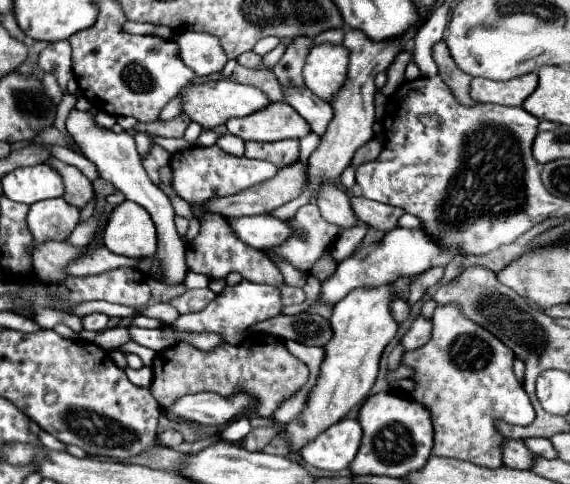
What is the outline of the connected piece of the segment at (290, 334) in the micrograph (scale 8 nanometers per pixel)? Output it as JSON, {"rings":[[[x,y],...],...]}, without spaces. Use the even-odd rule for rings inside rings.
{"rings":[[[297,314],[297,316],[273,316],[273,320],[263,320],[261,324],[253,324],[249,332],[265,332],[277,338],[293,338],[307,346],[325,346],[333,336],[329,322],[321,316],[313,314]]]}

